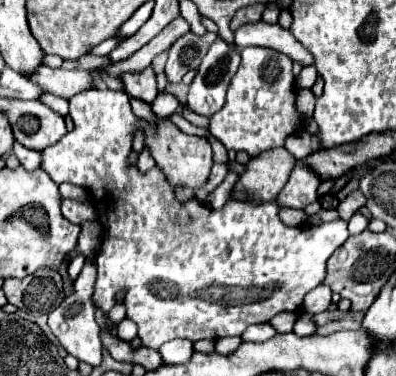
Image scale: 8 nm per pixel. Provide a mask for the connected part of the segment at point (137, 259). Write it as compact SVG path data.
M111 89L81 91L81 95L73 95L73 99L69 99L69 115L75 123L75 129L71 133L67 133L55 145L41 151L41 169L47 171L49 177L55 183L73 183L73 185L79 185L79 187L83 187L91 193L91 201L93 201L93 205L99 213L99 221L105 227L105 239L103 239L101 251L97 253L97 259L95 259L99 273L97 273L93 301L103 311L109 311L116 303L115 296L117 293L125 291L123 305L127 307L127 315L129 315L131 321L135 321L139 325L139 337L141 337L143 345L149 347L149 349L159 349L165 341L171 341L175 337L183 337L183 339L189 339L189 341L199 341L199 339L221 339L221 337L229 337L229 335L241 335L249 325L267 323L273 315L277 315L281 311L299 311L299 307L303 303L303 297L325 279L325 263L331 257L331 253L339 245L343 245L345 239L349 237L347 223L343 219L335 219L331 223L321 223L321 225L289 227L279 219L279 207L277 207L275 201L249 203L249 201L229 199L223 209L209 209L209 205L197 201L195 197L191 197L187 201L179 201L175 197L177 195L175 187L165 179L165 173L159 167L153 167L153 169L141 173L137 169L137 165L129 163L129 153L131 153L131 147L133 147L133 135L137 131L139 117L133 113L131 103L129 103L129 95L125 95L125 91L111 91Z

